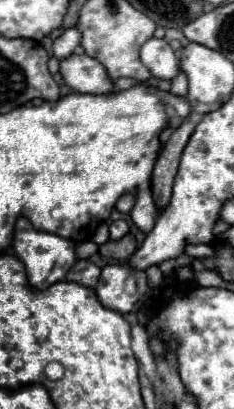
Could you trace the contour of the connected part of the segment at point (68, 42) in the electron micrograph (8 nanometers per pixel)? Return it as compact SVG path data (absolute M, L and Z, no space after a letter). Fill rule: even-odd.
M75 27L71 29L65 29L55 41L53 41L53 53L57 59L63 59L63 57L69 57L73 53L73 49L79 45L81 41L81 35Z

